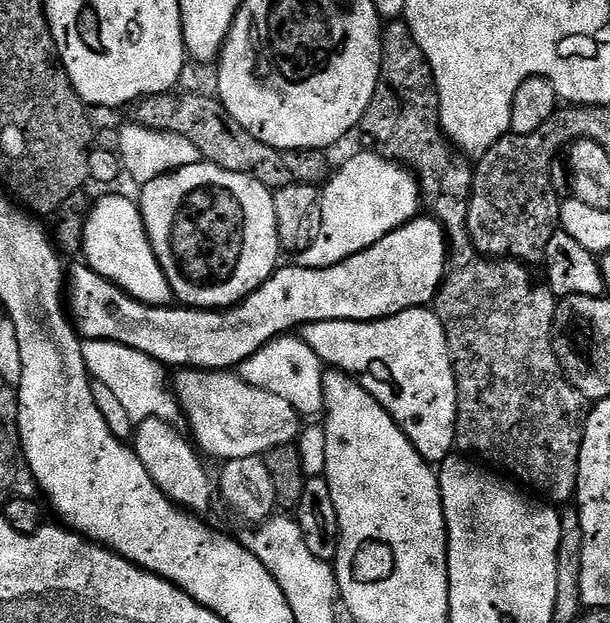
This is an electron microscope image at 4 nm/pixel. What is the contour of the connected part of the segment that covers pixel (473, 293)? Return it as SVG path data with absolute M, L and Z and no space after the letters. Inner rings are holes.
M403 19L391 21L383 29L382 39L380 81L364 120L367 121L367 132L374 136L379 155L407 166L414 173L423 207L432 211L429 212L431 219L444 227L448 237L450 263L444 283L436 294L434 311L444 327L448 352L452 355L452 369L456 371L456 393L459 396L456 448L477 461L488 460L506 468L521 480L518 481L521 485L529 484L524 486L533 493L541 492L536 494L547 498L553 505L567 505L576 494L586 400L564 375L555 354L553 324L558 298L543 283L535 284L528 273L531 271L521 261L504 258L497 262L476 251L468 233L468 202L472 199L474 168L469 157L453 147L440 126L440 92L436 88L436 73Z

